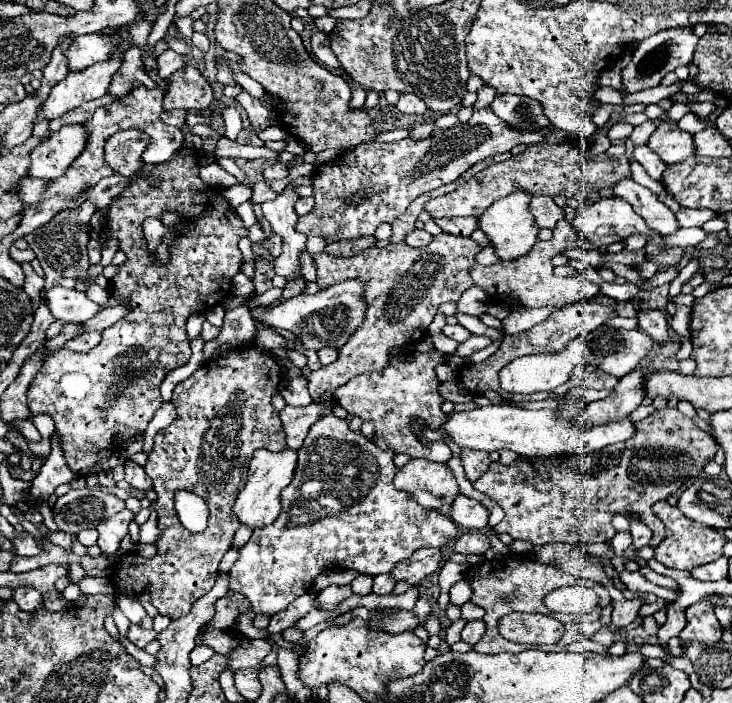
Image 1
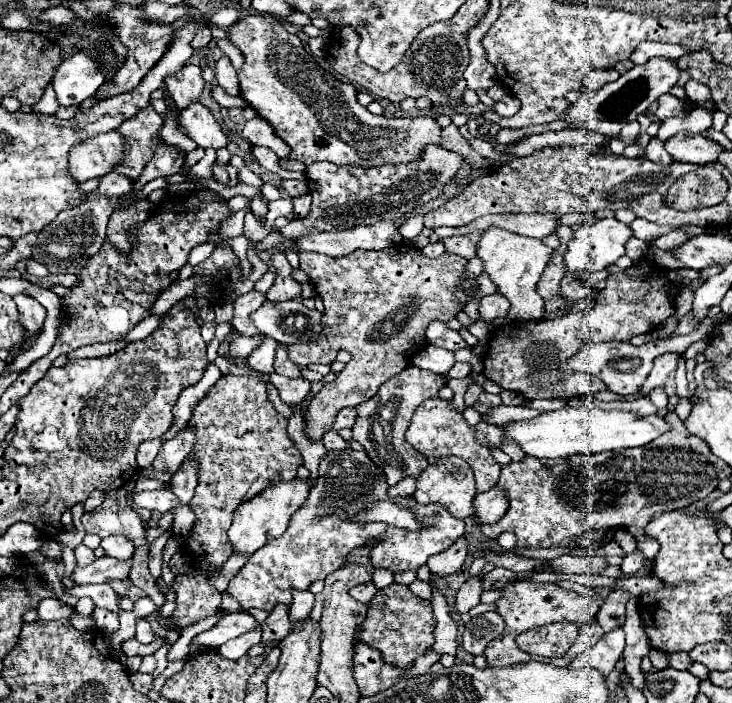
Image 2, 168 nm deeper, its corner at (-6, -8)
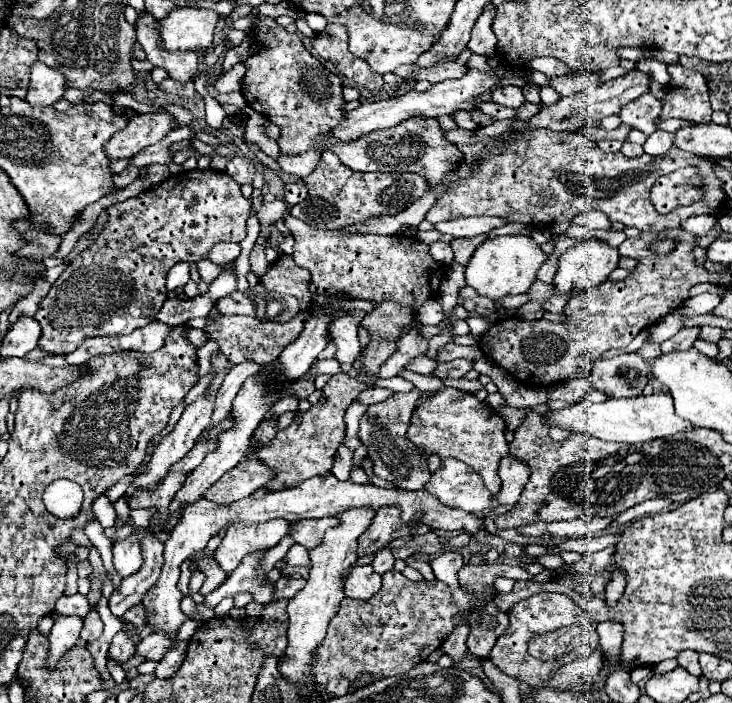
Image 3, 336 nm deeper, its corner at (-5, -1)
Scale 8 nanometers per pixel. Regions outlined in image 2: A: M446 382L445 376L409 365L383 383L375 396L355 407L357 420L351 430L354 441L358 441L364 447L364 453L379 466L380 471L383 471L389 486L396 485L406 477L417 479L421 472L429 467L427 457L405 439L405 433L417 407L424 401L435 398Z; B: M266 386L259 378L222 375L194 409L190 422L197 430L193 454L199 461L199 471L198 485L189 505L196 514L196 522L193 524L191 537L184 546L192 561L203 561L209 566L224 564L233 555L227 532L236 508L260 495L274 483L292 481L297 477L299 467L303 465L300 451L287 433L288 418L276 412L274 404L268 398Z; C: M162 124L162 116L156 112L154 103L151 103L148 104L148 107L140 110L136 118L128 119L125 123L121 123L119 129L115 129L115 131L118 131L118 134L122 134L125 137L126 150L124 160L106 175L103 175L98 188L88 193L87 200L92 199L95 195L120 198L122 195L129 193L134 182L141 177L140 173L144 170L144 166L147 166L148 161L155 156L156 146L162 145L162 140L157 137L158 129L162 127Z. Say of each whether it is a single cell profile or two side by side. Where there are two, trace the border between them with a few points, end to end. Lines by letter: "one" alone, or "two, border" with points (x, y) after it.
A: one
B: one
C: two, border (111, 171), (125, 174), (133, 183)

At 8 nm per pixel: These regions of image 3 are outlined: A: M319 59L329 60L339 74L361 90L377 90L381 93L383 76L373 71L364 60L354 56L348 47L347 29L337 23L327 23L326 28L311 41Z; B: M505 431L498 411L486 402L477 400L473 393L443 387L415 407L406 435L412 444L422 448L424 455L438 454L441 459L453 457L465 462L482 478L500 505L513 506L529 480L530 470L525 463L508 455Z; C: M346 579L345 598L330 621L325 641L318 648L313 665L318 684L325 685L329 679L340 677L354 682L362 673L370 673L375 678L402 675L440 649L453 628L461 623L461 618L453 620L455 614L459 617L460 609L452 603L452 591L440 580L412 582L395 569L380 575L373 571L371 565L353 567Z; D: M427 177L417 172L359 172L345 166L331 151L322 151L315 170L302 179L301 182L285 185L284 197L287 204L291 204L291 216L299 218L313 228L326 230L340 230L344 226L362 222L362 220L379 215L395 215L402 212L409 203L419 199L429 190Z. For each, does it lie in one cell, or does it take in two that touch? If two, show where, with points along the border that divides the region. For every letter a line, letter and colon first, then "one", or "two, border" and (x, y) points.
A: one
B: two, border (508, 455), (505, 455), (498, 465), (499, 489), (493, 493)
C: two, border (382, 575), (380, 588), (370, 598), (345, 597)
D: two, border (302, 181), (307, 188), (306, 197), (293, 206)

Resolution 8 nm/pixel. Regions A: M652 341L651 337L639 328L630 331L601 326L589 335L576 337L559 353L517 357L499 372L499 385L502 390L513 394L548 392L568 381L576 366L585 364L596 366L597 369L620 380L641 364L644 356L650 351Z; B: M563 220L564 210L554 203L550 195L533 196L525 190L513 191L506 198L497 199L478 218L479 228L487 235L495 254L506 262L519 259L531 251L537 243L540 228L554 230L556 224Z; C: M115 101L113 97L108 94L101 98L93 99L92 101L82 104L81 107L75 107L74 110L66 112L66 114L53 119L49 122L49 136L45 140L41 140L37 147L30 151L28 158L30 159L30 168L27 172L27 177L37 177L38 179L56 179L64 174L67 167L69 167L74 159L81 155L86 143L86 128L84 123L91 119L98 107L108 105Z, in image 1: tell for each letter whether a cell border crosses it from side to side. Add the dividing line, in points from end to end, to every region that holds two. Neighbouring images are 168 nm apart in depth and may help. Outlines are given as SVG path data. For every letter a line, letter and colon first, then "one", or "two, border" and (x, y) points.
A: one
B: two, border (533, 196), (529, 203), (529, 211), (534, 221), (540, 227)
C: two, border (83, 124), (64, 124), (49, 134)

